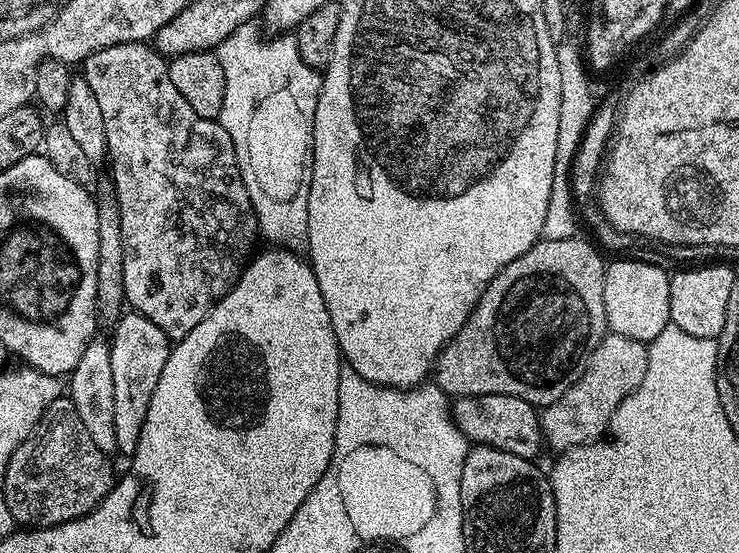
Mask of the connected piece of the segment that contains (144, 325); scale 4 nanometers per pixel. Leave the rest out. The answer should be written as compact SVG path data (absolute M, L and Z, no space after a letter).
M125 311L114 325L110 335L110 371L114 374L114 434L118 437L116 452L130 458L136 453L136 447L146 422L146 410L150 410L150 398L158 378L162 378L162 366L170 351L170 341L150 318L141 312Z

